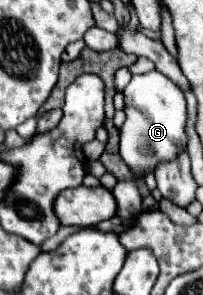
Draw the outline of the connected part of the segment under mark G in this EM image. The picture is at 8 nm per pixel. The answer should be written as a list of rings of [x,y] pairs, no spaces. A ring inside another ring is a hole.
[[[156,69],[132,75],[122,93],[126,103],[126,121],[120,127],[120,155],[136,177],[144,177],[158,161],[174,159],[186,147],[186,99],[182,89]]]

